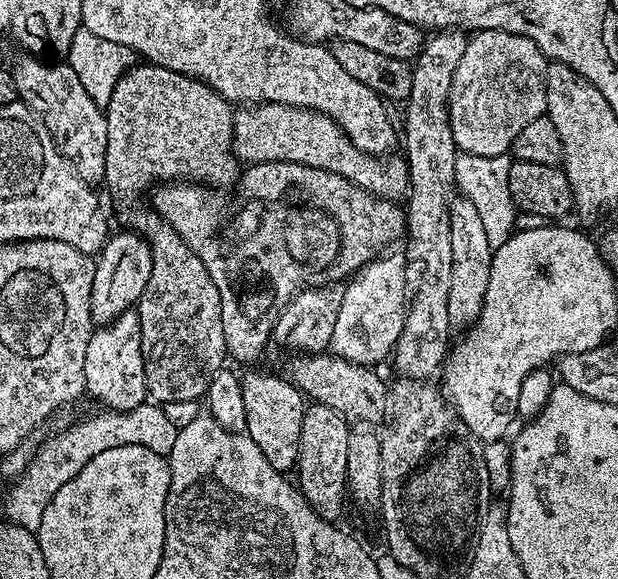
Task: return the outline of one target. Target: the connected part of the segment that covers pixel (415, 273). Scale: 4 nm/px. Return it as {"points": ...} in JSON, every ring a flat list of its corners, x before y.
{"points":[[448,29,441,30,436,34,433,34,424,44,424,47,421,49,421,53,415,61,413,62,413,70,412,70,412,79,411,79,411,91,408,96,407,102,405,104,406,108,406,125,403,129,402,127,402,139,406,141,406,151,404,151,405,160,408,163,408,178,409,178,409,192,406,199,408,201,408,205,406,204,405,214,405,226,406,226,406,241,408,237,408,247,406,251,404,251,405,256,407,257,407,261,405,262,404,269,404,281,405,286,408,288,409,294,411,295,405,316,404,323,402,327,402,334,400,334,398,343,395,345,393,349,392,356,392,364,394,363,395,369,400,373,399,376,407,377,409,380,427,380,431,378,431,374,444,363,447,358,448,350,450,347,450,340,448,341,448,337,450,335,450,328,452,328,452,322,449,319,449,291,450,291,450,280,451,280,451,268,453,263,451,262,451,238,450,238,450,217,449,217,449,207,452,202,456,198,456,176,454,175,454,163,456,162,456,158,458,156,458,150,456,148,456,144,453,139,453,131,449,125,449,109,448,109,448,101,449,101,449,93,450,87,453,85,453,72,458,69,459,63,462,61,462,55,466,51,466,47,468,46,470,37,469,34,465,30,460,29]]}

